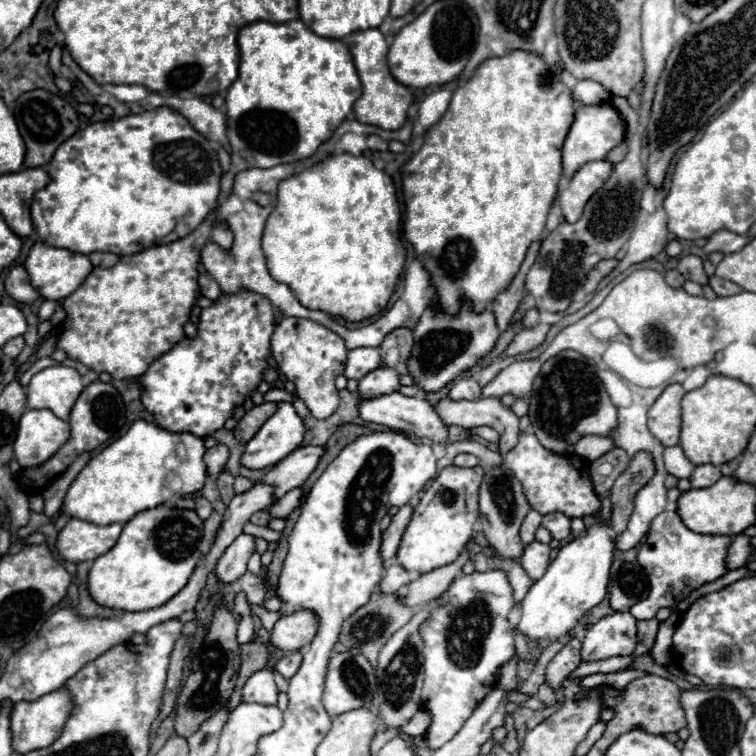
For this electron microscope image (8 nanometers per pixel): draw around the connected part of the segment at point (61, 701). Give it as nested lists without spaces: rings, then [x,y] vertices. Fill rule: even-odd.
[[[66,688],[54,690],[42,696],[36,702],[18,702],[10,714],[10,732],[12,732],[12,748],[16,754],[26,754],[36,748],[50,746],[62,732],[62,726],[70,714],[72,702]]]

